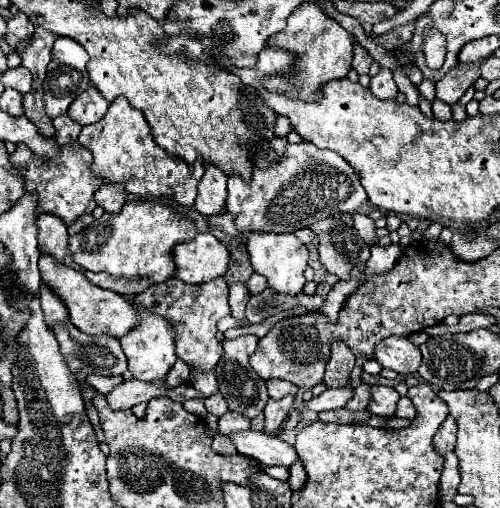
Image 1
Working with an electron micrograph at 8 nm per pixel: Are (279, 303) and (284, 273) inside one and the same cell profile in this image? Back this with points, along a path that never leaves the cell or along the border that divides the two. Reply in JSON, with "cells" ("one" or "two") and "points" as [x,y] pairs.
{"cells":"two","points":[[268,288],[281,295],[297,297],[297,295],[303,293],[308,282]]}

